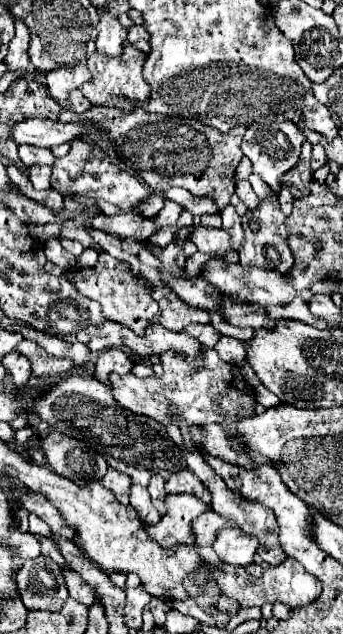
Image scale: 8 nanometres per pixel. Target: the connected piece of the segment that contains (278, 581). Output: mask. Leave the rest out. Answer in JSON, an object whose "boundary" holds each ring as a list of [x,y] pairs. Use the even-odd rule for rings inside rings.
{"boundary":[[[286,558],[282,564],[270,566],[264,572],[262,584],[266,602],[280,600],[290,608],[306,606],[322,592],[322,584],[294,558]]]}

